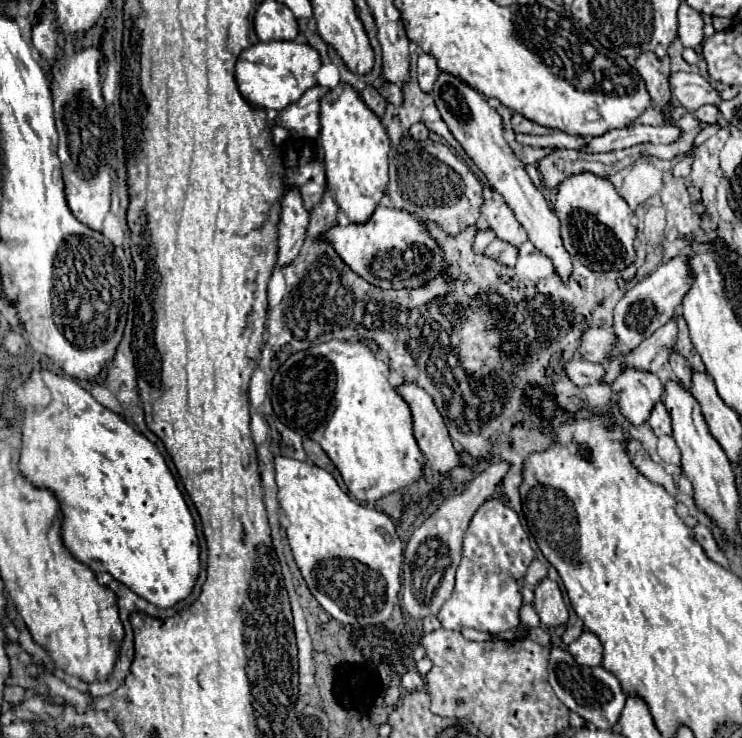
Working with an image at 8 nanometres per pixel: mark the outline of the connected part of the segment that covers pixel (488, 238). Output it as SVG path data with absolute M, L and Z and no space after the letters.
M491 228L480 230L477 233L474 242L474 252L478 254L483 253L485 247L487 247L494 239L496 239L496 235Z

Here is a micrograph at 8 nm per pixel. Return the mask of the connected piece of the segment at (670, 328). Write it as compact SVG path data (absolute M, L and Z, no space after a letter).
M674 315L664 327L660 327L652 337L644 339L626 357L628 367L636 367L636 369L650 371L650 373L658 373L666 365L670 353L674 351L676 337L678 337L678 325L676 325L676 315Z

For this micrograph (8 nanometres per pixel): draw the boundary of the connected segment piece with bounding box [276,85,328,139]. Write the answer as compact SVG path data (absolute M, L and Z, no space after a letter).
M312 87L308 89L300 101L288 105L280 113L280 119L276 121L278 125L286 129L294 129L300 137L306 139L318 139L320 135L320 101L328 93L328 87Z

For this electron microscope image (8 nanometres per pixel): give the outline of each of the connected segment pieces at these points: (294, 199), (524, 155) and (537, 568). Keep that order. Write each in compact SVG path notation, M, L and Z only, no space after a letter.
M288 191L282 199L282 219L278 227L278 269L288 267L298 257L306 239L308 217L310 215L300 201L300 193Z
M510 141L510 147L514 149L516 157L520 157L520 161L522 161L524 165L528 165L528 163L536 165L536 163L540 163L546 155L550 155L550 153L556 151L556 147L530 147L530 145L522 145L522 143L518 143L518 141Z
M534 559L530 565L528 565L528 573L526 573L526 583L528 585L538 585L542 579L548 577L548 567L544 563L540 563L538 559Z

